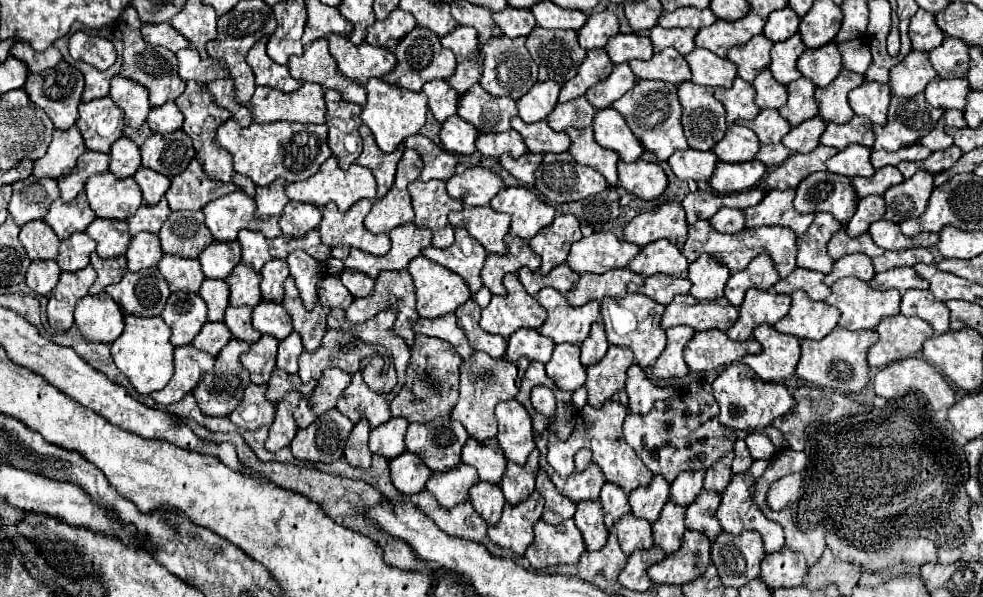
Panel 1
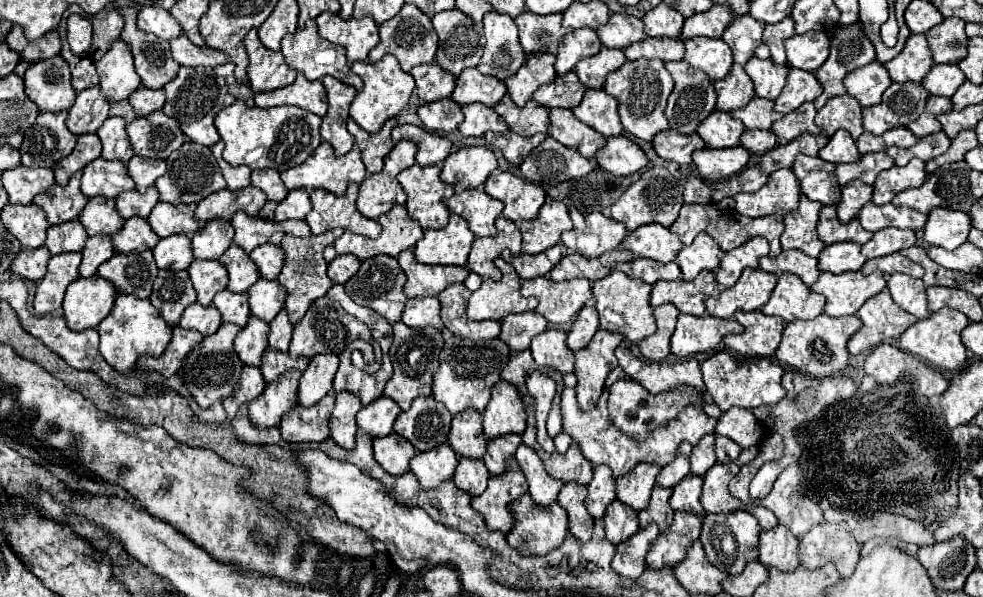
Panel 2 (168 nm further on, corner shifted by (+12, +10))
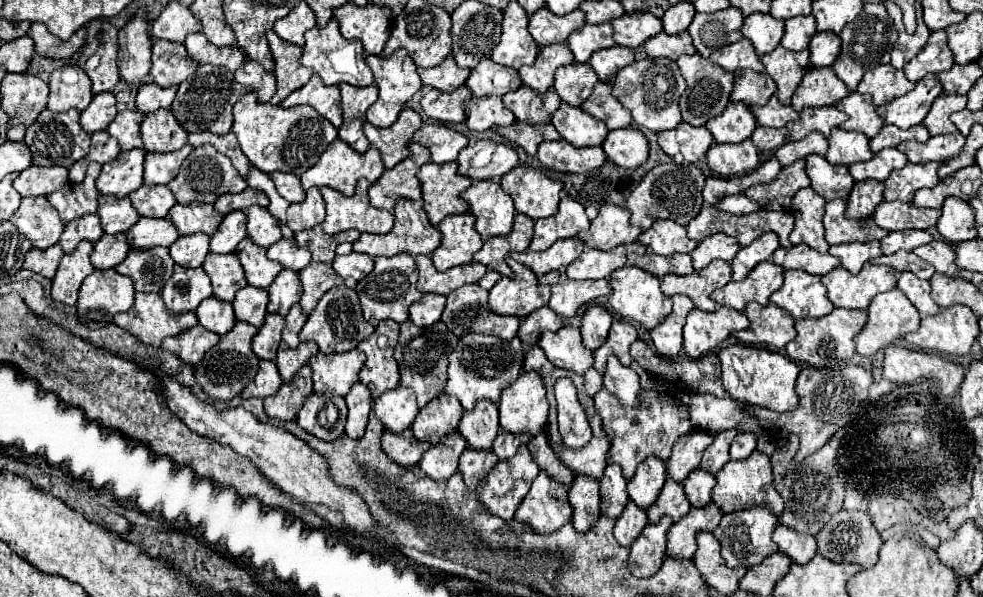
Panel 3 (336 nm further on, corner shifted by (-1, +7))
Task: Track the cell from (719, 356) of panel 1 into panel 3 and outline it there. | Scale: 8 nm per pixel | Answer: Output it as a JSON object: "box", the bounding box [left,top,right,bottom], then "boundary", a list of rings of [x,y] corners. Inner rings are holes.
{"box":[684,307,748,359],"boundary":[[[720,307],[712,313],[692,309],[684,325],[684,351],[688,357],[698,359],[704,353],[718,347],[732,333],[748,327],[744,313]]]}

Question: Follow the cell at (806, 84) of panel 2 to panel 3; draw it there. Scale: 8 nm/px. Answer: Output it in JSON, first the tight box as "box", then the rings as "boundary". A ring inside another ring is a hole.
{"box":[792,67,850,113],"boundary":[[[830,67],[810,69],[792,95],[792,107],[800,113],[804,107],[836,105],[838,99],[848,95],[850,91]]]}

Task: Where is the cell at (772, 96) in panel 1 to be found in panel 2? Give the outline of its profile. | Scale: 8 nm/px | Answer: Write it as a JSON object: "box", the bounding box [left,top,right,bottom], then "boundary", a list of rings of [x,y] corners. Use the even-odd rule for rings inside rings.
{"box":[745,56,789,100],"boundary":[[[753,56],[745,64],[745,72],[751,76],[751,80],[755,84],[755,92],[759,98],[775,100],[779,96],[781,88],[785,86],[789,66],[777,66],[775,62],[771,62],[771,58],[759,60],[757,56]]]}

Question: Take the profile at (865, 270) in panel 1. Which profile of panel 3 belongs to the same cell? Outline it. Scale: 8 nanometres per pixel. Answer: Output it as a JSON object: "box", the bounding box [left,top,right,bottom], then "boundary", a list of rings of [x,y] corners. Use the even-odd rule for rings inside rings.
{"box":[830,243,880,273],"boundary":[[[846,243],[846,245],[834,245],[830,251],[830,255],[838,257],[842,267],[850,273],[858,273],[862,269],[862,265],[874,257],[880,257],[880,243]]]}

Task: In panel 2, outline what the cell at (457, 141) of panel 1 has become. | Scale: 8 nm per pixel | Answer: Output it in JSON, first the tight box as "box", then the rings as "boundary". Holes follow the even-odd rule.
{"box":[417,98,463,134],"boundary":[[[441,98],[437,102],[421,104],[417,114],[427,130],[439,132],[439,134],[453,132],[463,120],[461,106],[457,106],[457,102],[453,102],[451,98]]]}

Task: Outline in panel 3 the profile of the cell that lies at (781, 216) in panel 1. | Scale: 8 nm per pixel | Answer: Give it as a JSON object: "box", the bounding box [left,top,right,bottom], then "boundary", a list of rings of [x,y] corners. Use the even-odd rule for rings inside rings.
{"box":[746,159,810,211],"boundary":[[[804,159],[796,161],[790,167],[784,167],[774,179],[774,183],[746,189],[746,197],[768,211],[790,211],[792,199],[800,191],[800,187],[810,187]]]}

